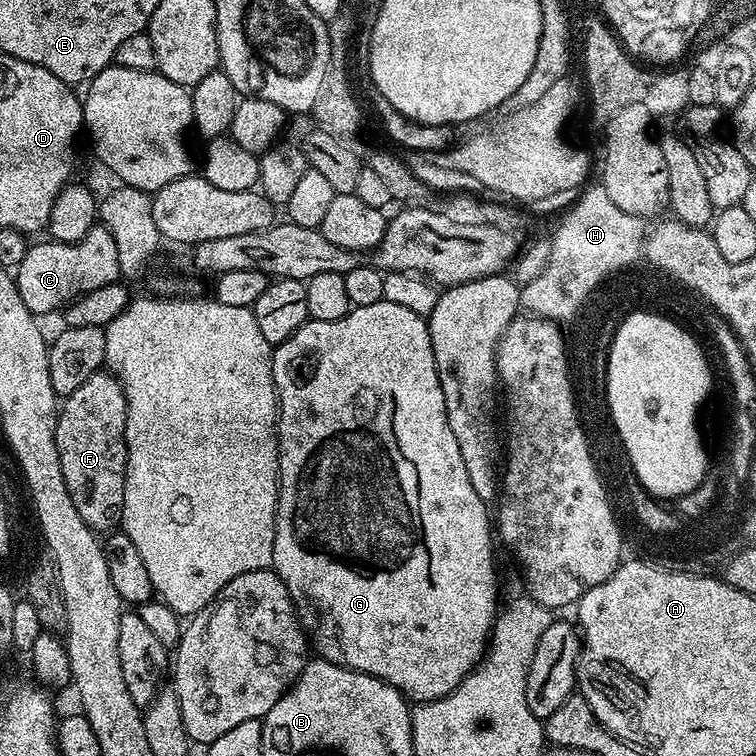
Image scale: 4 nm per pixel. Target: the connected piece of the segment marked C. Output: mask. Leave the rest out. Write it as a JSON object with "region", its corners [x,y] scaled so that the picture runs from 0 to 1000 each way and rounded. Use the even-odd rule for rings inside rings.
{"region":[[[136,299],[118,304],[114,315],[101,323],[42,323],[19,360],[19,369],[34,405],[41,413],[57,415],[83,409],[102,392],[112,392],[119,384],[130,384],[160,369],[156,349],[156,328],[151,315]]]}

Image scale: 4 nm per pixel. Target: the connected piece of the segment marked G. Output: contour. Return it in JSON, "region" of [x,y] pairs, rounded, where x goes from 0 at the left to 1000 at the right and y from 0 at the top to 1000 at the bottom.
{"region":[[[509,396],[500,397],[489,405],[478,407],[467,406],[452,421],[442,426],[430,423],[409,423],[384,444],[378,452],[364,456],[360,463],[360,499],[368,525],[368,554],[365,558],[365,586],[370,599],[370,655],[365,659],[365,700],[362,701],[362,733],[360,734],[360,751],[373,765],[378,780],[392,803],[392,815],[397,819],[397,829],[417,866],[425,873],[435,873],[454,884],[462,884],[479,892],[489,892],[495,897],[508,899],[521,907],[532,919],[545,929],[578,926],[595,918],[612,899],[628,886],[631,878],[640,870],[640,864],[648,851],[651,827],[656,824],[659,803],[656,804],[656,787],[661,778],[656,774],[656,735],[651,731],[651,714],[653,720],[653,693],[648,687],[647,668],[622,643],[622,632],[616,627],[616,611],[611,611],[611,595],[606,590],[606,579],[601,579],[601,569],[595,569],[595,558],[590,553],[590,532],[585,526],[585,511],[579,505],[579,489],[574,479],[574,463],[569,452],[566,425],[537,405],[524,403]]]}

